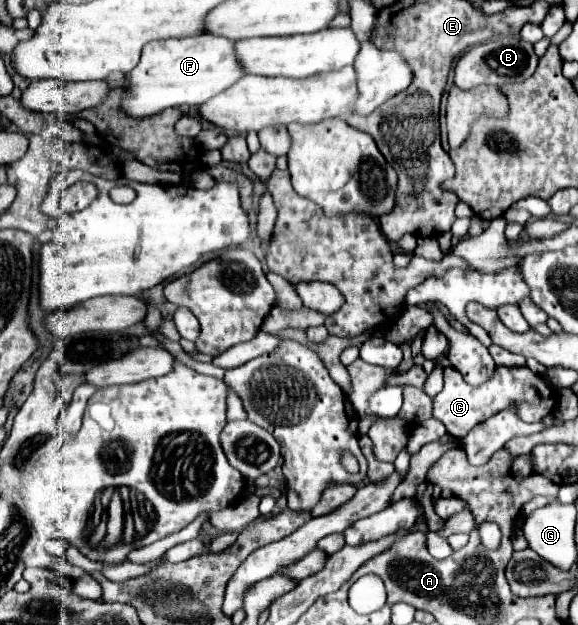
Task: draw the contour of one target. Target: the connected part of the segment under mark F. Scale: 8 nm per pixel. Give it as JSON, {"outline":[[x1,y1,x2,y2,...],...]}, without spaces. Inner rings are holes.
{"outline":[[213,34,149,42,141,52,139,64,125,76,123,112,133,118,145,118,165,108,187,108,207,102,207,98,227,90,227,86,233,86,243,76,233,48,235,42]]}

